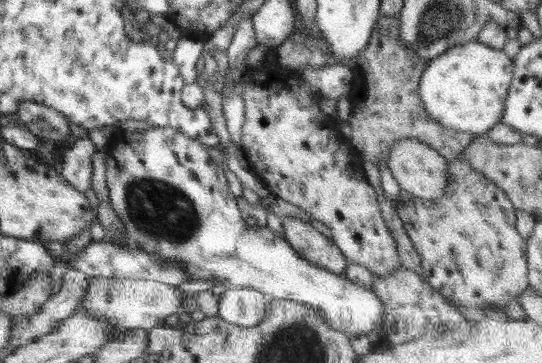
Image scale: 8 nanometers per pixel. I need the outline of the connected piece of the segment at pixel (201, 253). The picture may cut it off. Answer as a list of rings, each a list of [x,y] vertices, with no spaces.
[[[153,126],[141,132],[126,134],[123,139],[123,147],[121,143],[115,145],[115,151],[111,153],[111,157],[106,161],[106,183],[109,190],[109,199],[111,205],[117,213],[117,217],[121,219],[126,229],[126,235],[132,245],[144,249],[149,253],[156,253],[160,257],[160,261],[172,261],[172,263],[185,263],[184,271],[193,279],[212,279],[216,285],[225,285],[226,288],[250,288],[264,295],[267,303],[289,300],[300,301],[307,307],[312,306],[316,311],[320,311],[322,315],[330,322],[331,329],[345,332],[348,335],[367,335],[371,331],[381,331],[383,327],[383,304],[375,292],[370,288],[363,288],[356,283],[351,282],[342,274],[336,274],[322,267],[316,266],[314,263],[303,259],[282,237],[280,233],[274,231],[267,225],[263,227],[251,227],[243,219],[239,211],[236,197],[229,190],[227,180],[225,178],[222,165],[216,164],[209,156],[208,146],[203,145],[196,139],[191,139],[183,133],[173,129],[172,127]]]

